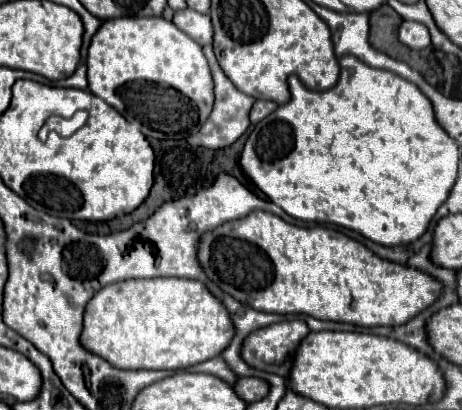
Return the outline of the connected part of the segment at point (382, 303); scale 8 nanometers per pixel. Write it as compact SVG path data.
M264 210L250 212L244 218L230 220L210 232L204 232L198 244L198 262L208 280L214 280L222 292L254 310L274 314L308 314L316 320L346 322L364 328L400 326L440 296L440 284L436 284L436 280L428 280L422 272L412 272L402 264L378 258L364 244L342 232L328 230L324 226L300 228Z

